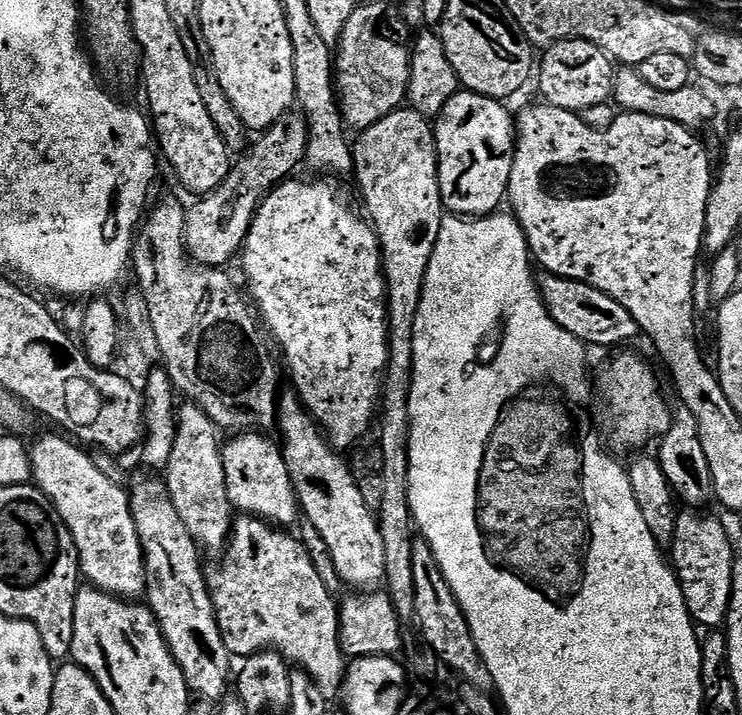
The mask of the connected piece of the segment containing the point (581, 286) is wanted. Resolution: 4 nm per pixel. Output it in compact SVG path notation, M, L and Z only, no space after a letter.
M544 274L541 277L538 280L540 294L544 297L544 304L549 314L558 322L558 326L570 330L570 334L574 334L574 338L583 340L585 345L597 344L600 348L612 348L615 344L628 346L635 336L641 335L638 322L634 322L630 310L626 310L622 302L614 302L610 294L602 294L602 290L594 286L570 278L551 274Z

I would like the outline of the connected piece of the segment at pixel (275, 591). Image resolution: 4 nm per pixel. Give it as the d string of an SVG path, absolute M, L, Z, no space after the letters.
M244 514L233 523L231 537L223 553L224 561L216 573L208 576L208 589L212 592L218 626L226 642L226 650L233 657L247 658L256 652L275 650L285 660L308 672L324 693L339 693L345 679L346 655L340 644L338 600L326 586L324 577L314 570L308 548L287 534L259 516Z

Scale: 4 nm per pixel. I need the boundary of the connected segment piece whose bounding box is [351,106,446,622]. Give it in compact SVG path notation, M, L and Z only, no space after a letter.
M401 106L395 112L386 114L374 126L363 129L356 142L351 145L354 179L360 183L360 192L368 206L367 219L376 230L380 240L380 254L384 258L384 280L388 284L388 371L384 374L384 395L382 397L382 415L379 417L380 441L378 447L384 459L384 469L380 480L383 483L382 508L378 513L382 546L386 546L386 592L393 602L401 621L411 621L415 615L415 586L412 574L412 542L414 539L414 521L408 501L408 479L410 478L410 394L412 393L412 355L414 342L412 331L418 314L418 306L424 289L426 270L438 242L440 227L446 215L446 209L440 193L438 176L438 158L436 157L436 133L429 117L417 112L411 106Z

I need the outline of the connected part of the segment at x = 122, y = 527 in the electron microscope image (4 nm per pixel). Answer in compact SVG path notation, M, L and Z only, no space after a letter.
M44 436L36 445L31 445L35 487L47 494L61 522L70 530L83 579L111 596L143 597L148 587L148 568L144 565L129 493L102 474L93 457L79 443L60 436Z

